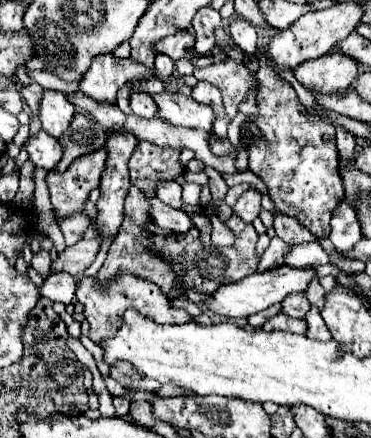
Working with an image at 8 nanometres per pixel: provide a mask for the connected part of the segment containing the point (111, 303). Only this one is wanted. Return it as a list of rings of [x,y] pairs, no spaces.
[[[119,272],[117,278],[109,286],[101,286],[95,276],[83,276],[77,284],[77,294],[75,296],[85,306],[83,314],[85,314],[85,320],[89,322],[89,326],[91,326],[89,328],[89,338],[93,342],[115,336],[115,332],[121,326],[123,312],[127,308],[135,308],[137,312],[141,312],[145,316],[151,316],[157,324],[185,324],[185,322],[191,322],[191,316],[185,310],[169,306],[167,296],[159,290],[157,284],[147,282],[147,280],[137,278],[133,274],[127,274],[127,272]]]

